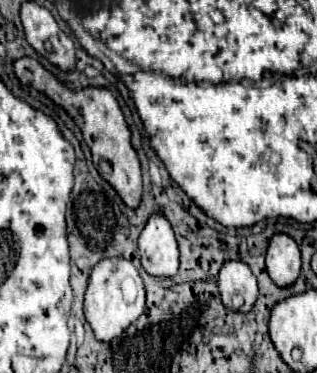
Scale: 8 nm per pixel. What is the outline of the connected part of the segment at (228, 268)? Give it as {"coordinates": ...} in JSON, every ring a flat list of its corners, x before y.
{"coordinates":[[227,261,223,263,219,275,217,275,217,285,221,291,221,299,223,305,231,309,231,297,235,291,239,291,245,297,245,305,239,309,243,313,247,313,255,299,257,299,257,279,251,273,249,265,243,261]]}

